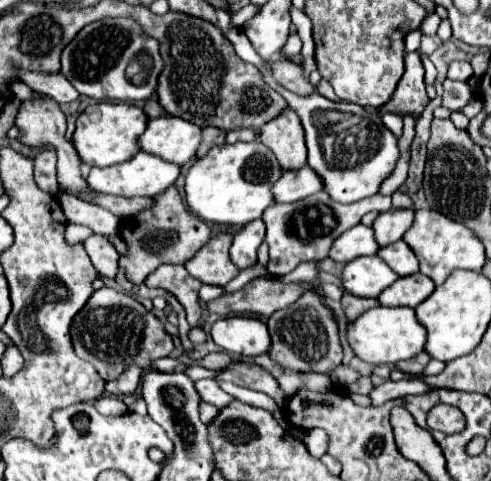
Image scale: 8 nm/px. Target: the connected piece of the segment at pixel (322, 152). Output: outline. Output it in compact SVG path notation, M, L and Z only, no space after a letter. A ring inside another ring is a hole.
M215 7L214 9L218 18L218 27L234 45L236 54L244 61L258 67L264 81L288 101L290 109L298 113L302 127L306 131L308 165L322 179L324 191L330 193L330 199L338 203L354 203L378 193L380 183L390 175L398 159L398 147L396 147L398 139L384 127L378 113L364 111L354 103L330 101L320 93L310 93L310 97L298 97L296 93L278 87L278 83L270 77L268 67L262 63L262 57L256 53L246 35L240 29L232 29L230 15Z

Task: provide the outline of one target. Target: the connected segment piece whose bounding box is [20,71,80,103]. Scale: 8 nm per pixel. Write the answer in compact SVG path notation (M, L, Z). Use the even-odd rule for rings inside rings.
M20 73L20 81L24 81L34 91L46 93L58 103L70 103L80 97L80 93L60 75L60 73Z

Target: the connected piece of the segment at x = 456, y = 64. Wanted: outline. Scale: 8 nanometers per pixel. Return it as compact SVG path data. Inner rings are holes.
M454 61L448 67L448 77L450 79L462 79L462 81L466 81L466 79L470 79L470 75L472 75L472 67L470 67L469 62Z

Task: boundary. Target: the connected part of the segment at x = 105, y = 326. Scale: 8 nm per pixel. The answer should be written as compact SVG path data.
M102 287L92 293L90 301L76 313L70 325L70 337L76 355L92 363L104 381L116 379L130 365L148 369L150 361L166 357L174 349L170 335L154 313L146 311L134 297L110 287Z

